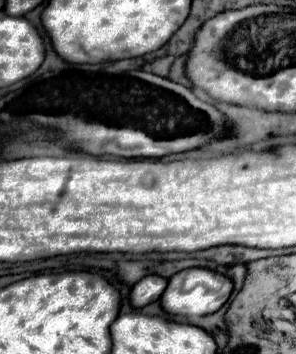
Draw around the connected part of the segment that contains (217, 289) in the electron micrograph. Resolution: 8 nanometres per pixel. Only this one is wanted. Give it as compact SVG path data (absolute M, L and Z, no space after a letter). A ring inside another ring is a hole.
M190 268L190 270L182 270L178 274L174 274L170 280L168 280L168 286L164 290L164 294L160 296L160 306L166 314L172 314L172 316L206 316L206 314L214 314L216 310L220 310L226 300L230 298L232 294L232 280L222 276L222 274L216 274L212 270L206 270L206 268ZM192 274L192 286L186 284L186 290L184 290L184 280L188 280L188 276Z

